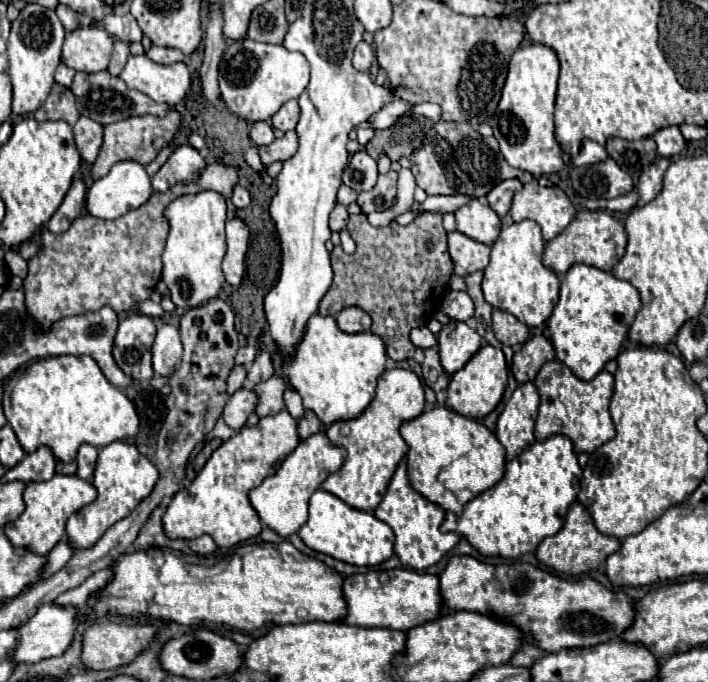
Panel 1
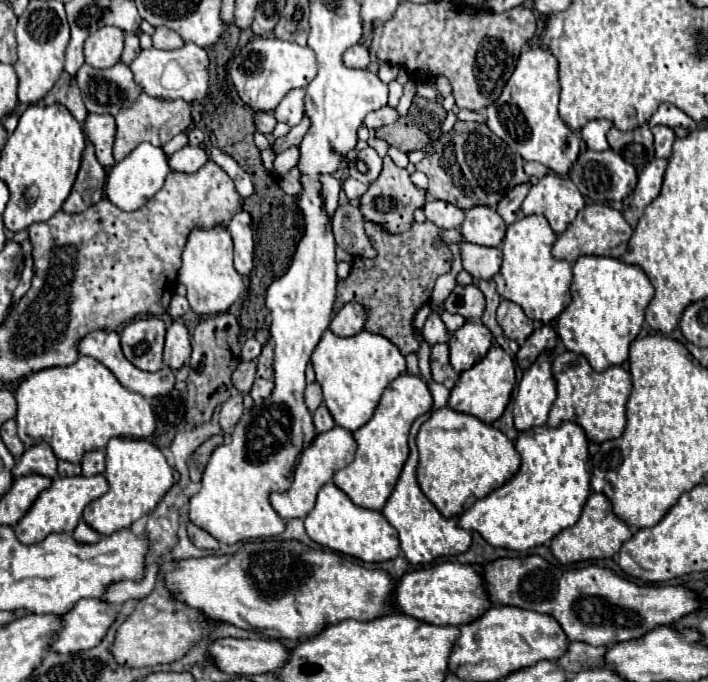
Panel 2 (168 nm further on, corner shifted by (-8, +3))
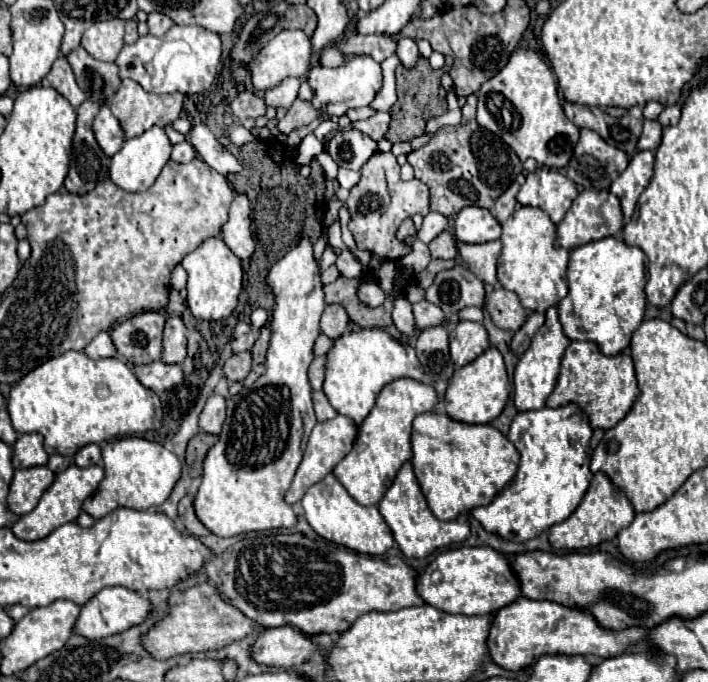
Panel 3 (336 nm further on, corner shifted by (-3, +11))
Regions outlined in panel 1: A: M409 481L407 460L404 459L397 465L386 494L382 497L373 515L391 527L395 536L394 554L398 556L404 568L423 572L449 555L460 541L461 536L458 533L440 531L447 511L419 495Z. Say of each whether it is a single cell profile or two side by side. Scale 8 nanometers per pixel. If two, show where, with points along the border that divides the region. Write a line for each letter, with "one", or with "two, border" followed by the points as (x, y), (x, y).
A: one

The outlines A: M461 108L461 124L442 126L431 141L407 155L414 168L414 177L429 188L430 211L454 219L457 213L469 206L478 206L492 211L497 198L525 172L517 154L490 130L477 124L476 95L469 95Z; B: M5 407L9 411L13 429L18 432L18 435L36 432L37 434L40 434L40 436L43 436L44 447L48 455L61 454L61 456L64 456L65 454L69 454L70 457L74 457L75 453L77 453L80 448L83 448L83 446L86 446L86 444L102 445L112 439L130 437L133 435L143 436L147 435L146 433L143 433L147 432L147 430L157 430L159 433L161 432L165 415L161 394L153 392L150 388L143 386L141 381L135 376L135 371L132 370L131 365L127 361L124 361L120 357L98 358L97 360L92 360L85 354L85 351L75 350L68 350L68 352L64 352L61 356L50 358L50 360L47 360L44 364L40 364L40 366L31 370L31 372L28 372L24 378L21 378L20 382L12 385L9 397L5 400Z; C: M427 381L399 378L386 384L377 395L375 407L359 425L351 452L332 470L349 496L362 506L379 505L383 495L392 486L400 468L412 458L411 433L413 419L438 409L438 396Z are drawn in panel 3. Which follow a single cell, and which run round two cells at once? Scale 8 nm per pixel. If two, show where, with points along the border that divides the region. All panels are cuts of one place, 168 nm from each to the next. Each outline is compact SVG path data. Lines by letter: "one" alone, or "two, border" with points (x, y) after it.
A: one
B: one
C: one

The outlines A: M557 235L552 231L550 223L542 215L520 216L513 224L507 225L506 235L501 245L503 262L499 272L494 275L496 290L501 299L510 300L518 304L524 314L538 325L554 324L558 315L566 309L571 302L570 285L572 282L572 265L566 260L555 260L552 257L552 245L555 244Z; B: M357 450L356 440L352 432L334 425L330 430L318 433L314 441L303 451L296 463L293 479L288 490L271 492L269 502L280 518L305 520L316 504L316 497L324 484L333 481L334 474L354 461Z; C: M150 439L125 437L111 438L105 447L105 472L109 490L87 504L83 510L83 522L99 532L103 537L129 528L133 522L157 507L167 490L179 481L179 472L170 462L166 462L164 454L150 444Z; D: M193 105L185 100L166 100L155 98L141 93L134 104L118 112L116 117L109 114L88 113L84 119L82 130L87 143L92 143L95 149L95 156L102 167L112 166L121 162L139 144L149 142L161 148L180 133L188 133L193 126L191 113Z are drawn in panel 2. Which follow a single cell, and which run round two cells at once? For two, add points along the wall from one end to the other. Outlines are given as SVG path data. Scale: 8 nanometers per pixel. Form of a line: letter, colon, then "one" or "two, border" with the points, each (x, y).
A: one
B: one
C: one
D: two, border (115, 117), (115, 133), (112, 145), (112, 156), (115, 162)

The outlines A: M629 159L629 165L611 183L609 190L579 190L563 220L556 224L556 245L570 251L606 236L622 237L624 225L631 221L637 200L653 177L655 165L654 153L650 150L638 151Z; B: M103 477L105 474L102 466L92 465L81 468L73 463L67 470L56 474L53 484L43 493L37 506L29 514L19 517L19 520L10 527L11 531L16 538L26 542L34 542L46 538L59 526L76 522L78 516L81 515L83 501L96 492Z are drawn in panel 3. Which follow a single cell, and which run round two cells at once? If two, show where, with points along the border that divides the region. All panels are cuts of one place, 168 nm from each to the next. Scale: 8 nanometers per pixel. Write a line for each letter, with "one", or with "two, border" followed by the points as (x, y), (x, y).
A: two, border (608, 190), (619, 201), (622, 219), (625, 223)
B: one

